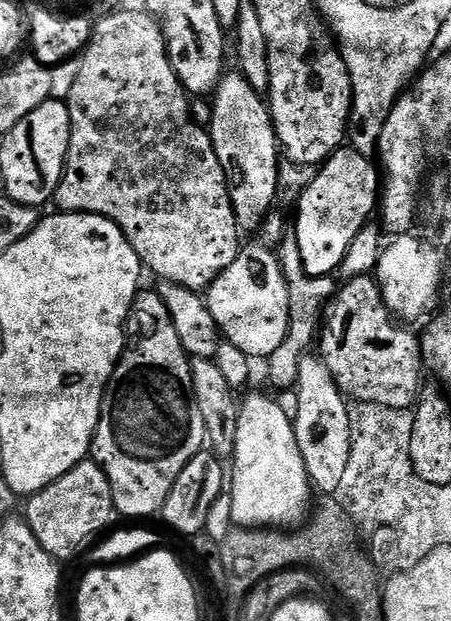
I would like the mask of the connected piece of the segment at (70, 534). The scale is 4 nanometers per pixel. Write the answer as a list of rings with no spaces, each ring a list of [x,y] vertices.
[[[93,460],[77,464],[69,472],[65,472],[61,480],[53,480],[53,484],[49,484],[41,492],[30,495],[26,502],[25,521],[29,524],[33,536],[37,536],[37,544],[41,544],[41,548],[45,548],[45,552],[49,552],[49,556],[56,560],[77,557],[87,545],[90,547],[108,529],[106,526],[111,521],[116,521],[117,518],[109,480],[103,469]]]

